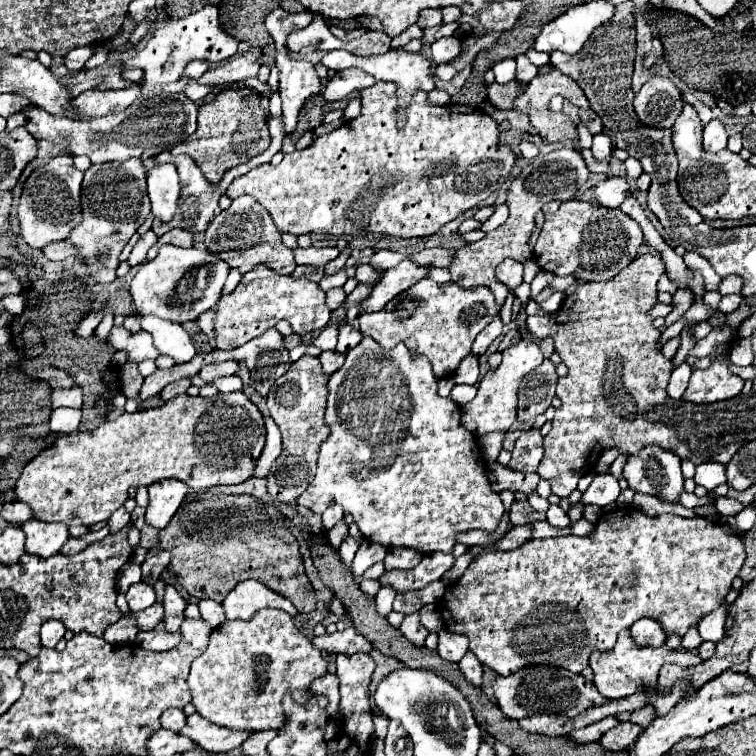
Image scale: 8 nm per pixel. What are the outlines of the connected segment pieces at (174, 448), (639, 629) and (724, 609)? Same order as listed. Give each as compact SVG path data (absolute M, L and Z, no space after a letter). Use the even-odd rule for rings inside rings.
M218 393L210 399L178 395L158 409L124 413L116 421L104 421L94 431L78 431L62 435L54 445L36 455L22 471L16 483L20 501L34 509L34 519L70 523L80 517L84 525L108 519L128 499L130 487L152 485L162 479L180 479L190 489L200 491L214 485L236 485L254 477L256 461L266 443L266 427L262 413L244 393Z
M640 619L632 625L632 637L638 645L646 645L646 647L662 647L668 639L668 635L664 633L664 629L660 629L658 621L652 619Z
M720 605L718 609L714 609L712 613L708 613L708 615L698 623L698 631L700 631L700 637L702 637L704 641L714 641L714 643L718 643L718 641L724 637L726 613L728 613L728 605Z

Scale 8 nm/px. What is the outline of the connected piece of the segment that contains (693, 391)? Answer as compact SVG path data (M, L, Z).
M732 343L716 347L716 349L724 349L724 359L722 359L722 355L718 355L720 351L716 351L716 357L708 369L692 373L688 389L684 393L686 401L716 403L716 401L732 399L742 391L744 379L734 375L728 367L730 365L730 347L732 347Z

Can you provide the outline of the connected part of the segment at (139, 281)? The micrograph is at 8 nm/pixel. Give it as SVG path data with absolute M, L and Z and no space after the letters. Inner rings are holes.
M162 245L158 257L140 267L134 275L130 293L140 315L156 315L164 321L184 323L194 321L202 311L210 309L218 299L230 267L206 249L182 249L174 245Z

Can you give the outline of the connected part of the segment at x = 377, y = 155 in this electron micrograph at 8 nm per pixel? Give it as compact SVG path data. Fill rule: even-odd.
M378 81L360 95L362 113L346 121L340 129L320 135L310 147L284 155L280 165L260 165L242 177L236 177L226 195L236 199L240 195L252 195L260 205L268 209L274 225L280 233L304 235L304 233L330 233L330 235L354 235L368 233L384 237L428 237L438 229L472 207L484 205L484 201L496 193L510 175L516 155L510 147L500 145L500 131L496 121L480 107L454 105L444 107L430 105L428 93L416 93L408 107L406 127L396 127L396 85Z

